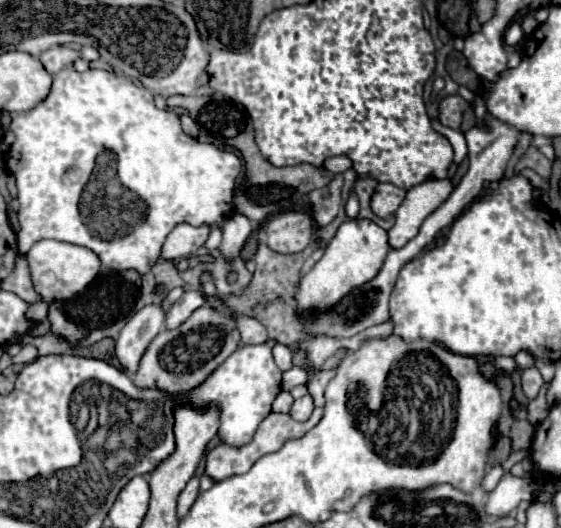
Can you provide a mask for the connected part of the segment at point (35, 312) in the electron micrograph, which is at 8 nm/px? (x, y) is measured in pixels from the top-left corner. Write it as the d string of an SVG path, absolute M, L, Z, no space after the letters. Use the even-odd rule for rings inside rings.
M42 239L36 241L30 251L26 253L26 259L30 263L30 271L32 271L32 281L36 291L44 297L44 301L40 305L32 305L26 313L26 321L30 323L40 323L42 319L46 319L46 309L48 309L48 301L52 299L70 299L76 293L80 293L100 271L100 259L96 257L96 253L92 253L86 247L78 247L78 245L70 245L70 243L62 243L62 241L52 241L52 239Z

